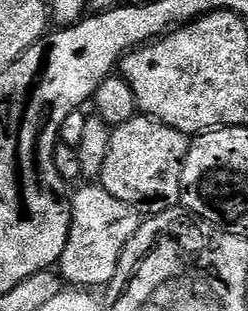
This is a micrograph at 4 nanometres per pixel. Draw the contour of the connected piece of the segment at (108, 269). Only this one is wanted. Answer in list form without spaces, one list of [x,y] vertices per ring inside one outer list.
[[[83,184],[78,187],[79,191],[74,191],[73,197],[70,199],[71,204],[71,227],[69,228],[69,240],[65,244],[65,252],[62,256],[59,257],[57,263],[58,273],[61,275],[64,283],[68,287],[71,288],[95,288],[91,286],[103,286],[106,282],[109,284],[115,282],[115,274],[117,272],[117,264],[121,260],[122,250],[125,248],[127,244],[129,244],[129,240],[134,234],[138,231],[138,228],[141,223],[140,215],[130,206],[129,204],[121,204],[121,200],[117,200],[113,196],[109,196],[109,192],[105,192],[105,188],[102,184]]]

